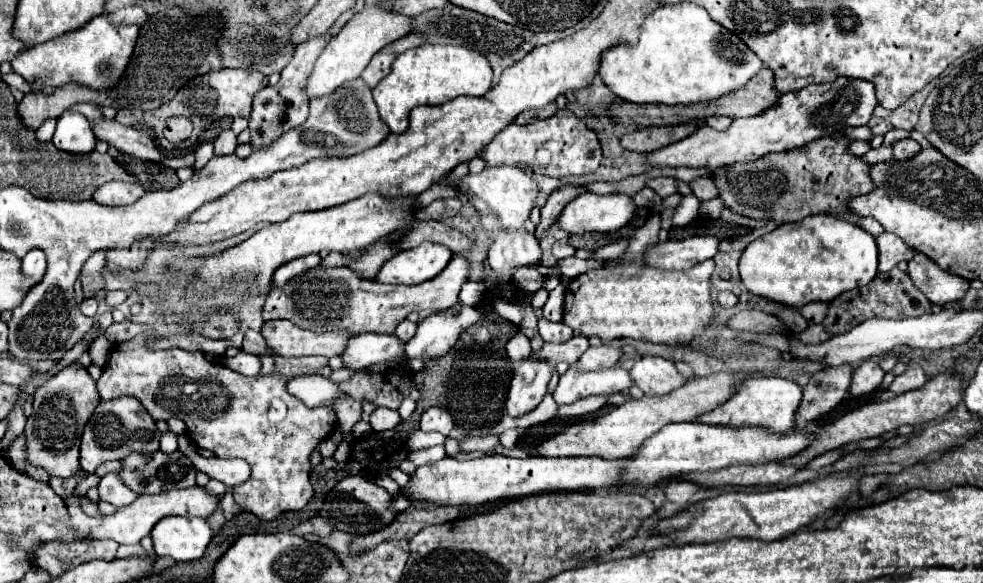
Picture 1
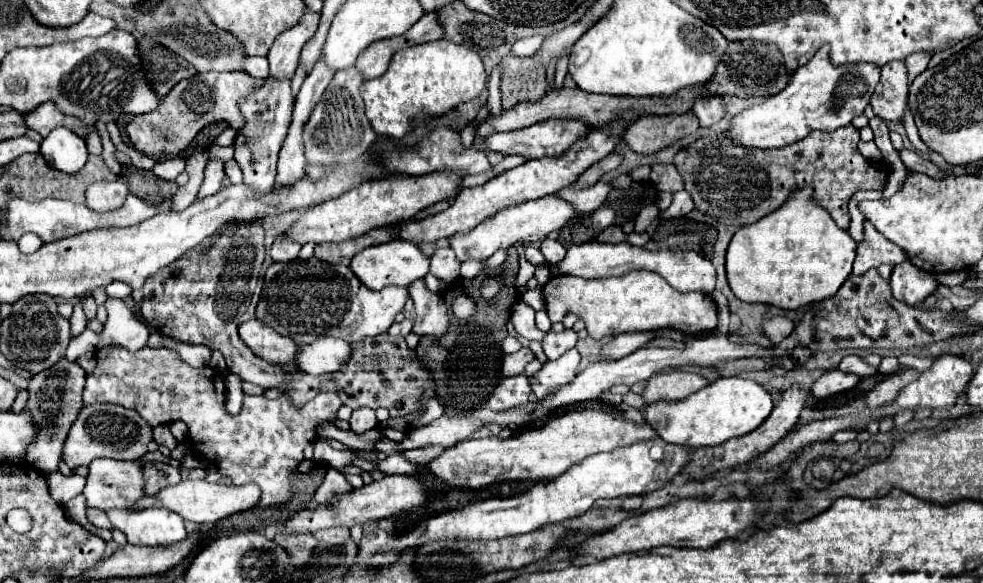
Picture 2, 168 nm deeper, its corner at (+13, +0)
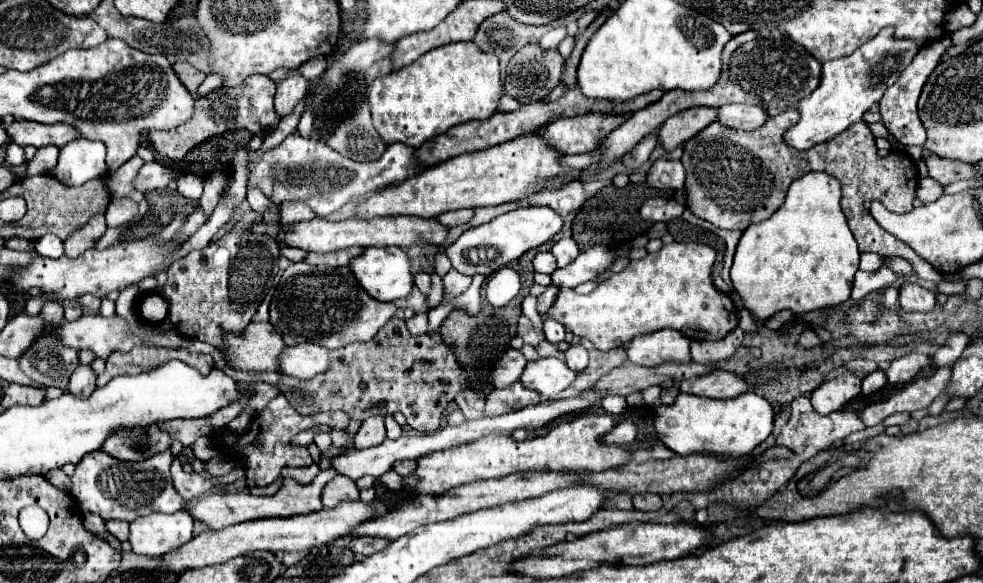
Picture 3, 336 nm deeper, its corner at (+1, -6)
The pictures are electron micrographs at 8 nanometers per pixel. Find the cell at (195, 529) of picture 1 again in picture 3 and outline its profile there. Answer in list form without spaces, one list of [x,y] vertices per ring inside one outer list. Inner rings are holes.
[[[187,512],[149,514],[131,522],[129,542],[135,554],[163,556],[193,538],[193,518]]]

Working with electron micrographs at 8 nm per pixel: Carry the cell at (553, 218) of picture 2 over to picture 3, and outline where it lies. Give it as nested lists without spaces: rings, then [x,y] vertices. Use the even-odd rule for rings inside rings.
[[[529,206],[529,208],[519,208],[513,212],[507,212],[503,216],[493,218],[487,224],[481,224],[477,228],[465,230],[447,250],[445,254],[449,256],[453,268],[461,274],[475,276],[475,274],[493,274],[495,270],[503,268],[511,260],[517,260],[531,248],[539,248],[541,244],[549,242],[555,234],[559,234],[563,228],[563,218],[551,210],[549,206]],[[493,248],[497,250],[497,256],[493,258]]]

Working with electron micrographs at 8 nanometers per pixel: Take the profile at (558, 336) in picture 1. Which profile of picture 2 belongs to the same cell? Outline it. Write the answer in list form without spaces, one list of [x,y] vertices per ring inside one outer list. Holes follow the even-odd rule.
[[[563,330],[563,332],[547,332],[545,340],[541,342],[543,352],[549,360],[561,358],[567,350],[571,350],[577,344],[577,334],[575,330]]]

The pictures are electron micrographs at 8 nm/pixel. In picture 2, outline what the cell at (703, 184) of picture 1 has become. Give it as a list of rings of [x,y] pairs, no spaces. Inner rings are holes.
[[[653,164],[649,178],[657,190],[663,190],[663,192],[683,190],[683,178],[679,176],[673,164]]]

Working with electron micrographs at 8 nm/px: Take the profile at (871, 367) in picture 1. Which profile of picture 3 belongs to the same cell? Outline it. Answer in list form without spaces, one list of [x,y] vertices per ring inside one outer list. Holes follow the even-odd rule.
[[[845,372],[833,380],[823,382],[811,394],[811,404],[819,414],[831,414],[843,404],[861,394],[861,378],[851,372]]]

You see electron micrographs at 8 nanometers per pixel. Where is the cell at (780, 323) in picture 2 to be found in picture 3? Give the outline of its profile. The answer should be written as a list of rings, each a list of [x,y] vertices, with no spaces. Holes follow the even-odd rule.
[[[807,328],[807,330],[799,336],[799,340],[797,340],[797,346],[803,348],[803,350],[809,350],[809,348],[819,346],[819,344],[821,344],[821,340],[817,338],[817,334],[815,334],[811,328]]]

